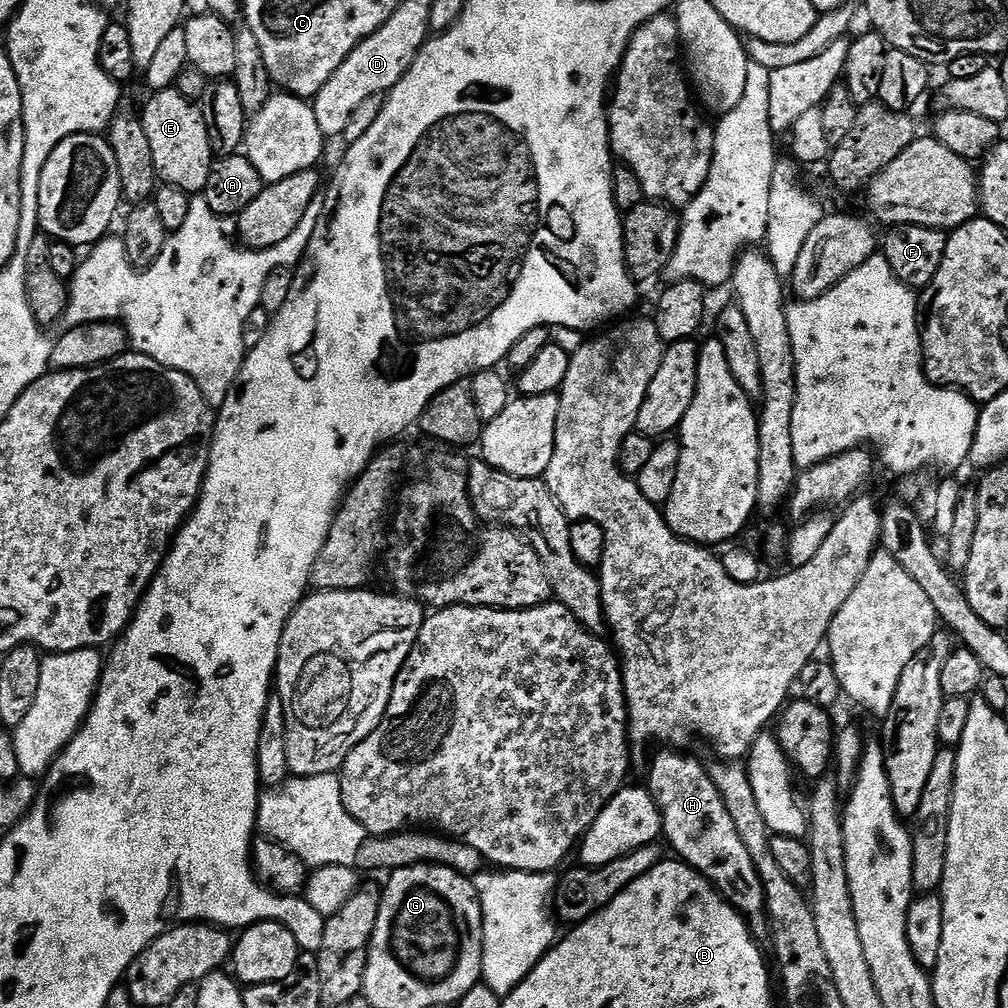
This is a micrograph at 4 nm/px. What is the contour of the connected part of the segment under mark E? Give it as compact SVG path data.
M179 87L162 88L151 93L152 97L144 104L144 112L139 113L140 123L146 132L146 142L150 146L150 158L152 169L156 171L157 177L167 187L181 188L189 194L203 193L206 178L210 176L210 170L214 163L212 143L208 138L208 122L203 111L200 112L179 92Z

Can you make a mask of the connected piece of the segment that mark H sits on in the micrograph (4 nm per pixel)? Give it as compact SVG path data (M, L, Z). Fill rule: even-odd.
M660 750L652 760L652 769L648 772L646 787L652 793L652 798L660 808L660 826L663 839L668 839L667 847L673 848L675 855L683 863L692 867L695 872L708 879L709 884L728 901L731 908L735 908L752 929L752 935L757 941L764 942L769 939L770 925L764 910L764 891L758 870L750 858L750 850L742 846L742 838L738 838L738 830L730 819L726 810L726 802L722 802L722 794L714 786L707 767L699 764L692 756L683 756L680 750Z

